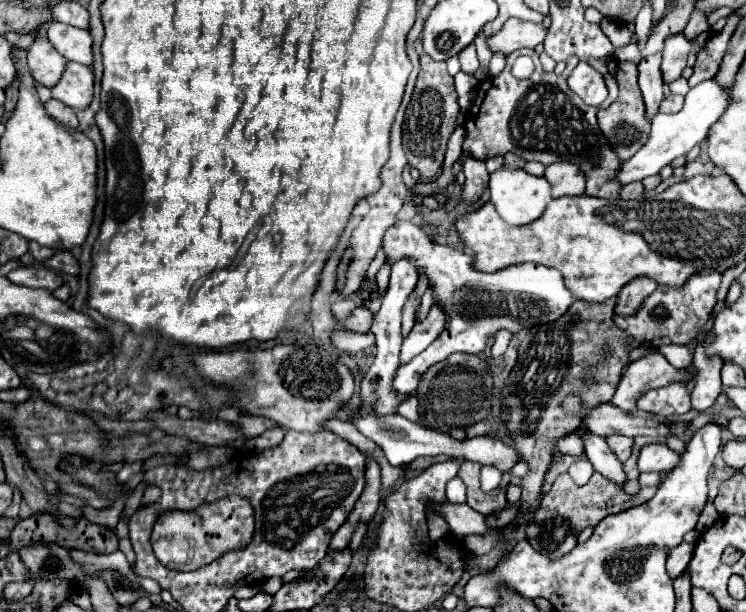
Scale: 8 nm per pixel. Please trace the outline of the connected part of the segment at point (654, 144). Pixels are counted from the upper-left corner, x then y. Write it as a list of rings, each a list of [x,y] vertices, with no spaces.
[[[710,79],[710,81],[704,81],[704,83],[700,83],[688,91],[682,111],[678,111],[674,115],[664,115],[658,111],[652,119],[652,133],[648,137],[648,143],[634,157],[630,157],[628,161],[624,161],[620,165],[620,169],[616,171],[616,183],[628,185],[634,181],[642,181],[644,177],[658,175],[658,171],[664,165],[672,163],[680,155],[686,155],[694,145],[698,145],[706,139],[708,129],[720,119],[728,101],[730,101],[730,89],[724,91],[720,85],[716,85]]]

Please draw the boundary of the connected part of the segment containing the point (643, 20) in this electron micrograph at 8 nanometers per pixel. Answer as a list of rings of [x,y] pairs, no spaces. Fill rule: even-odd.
[[[646,1],[646,7],[642,7],[642,11],[636,17],[636,45],[640,51],[646,47],[650,27],[652,27],[652,9],[650,9],[650,1]]]

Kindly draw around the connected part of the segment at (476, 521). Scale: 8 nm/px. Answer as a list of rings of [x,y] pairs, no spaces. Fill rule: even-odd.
[[[429,501],[434,511],[442,513],[450,525],[450,531],[456,537],[468,537],[468,535],[484,535],[490,531],[486,517],[480,515],[478,511],[472,511],[466,503],[462,505],[452,505],[452,503],[434,503]]]

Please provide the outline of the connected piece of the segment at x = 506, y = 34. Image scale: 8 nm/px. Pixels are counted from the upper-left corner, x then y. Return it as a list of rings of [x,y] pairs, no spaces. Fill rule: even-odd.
[[[508,19],[494,37],[488,37],[488,47],[492,51],[502,51],[504,55],[508,55],[522,47],[536,47],[544,41],[546,31],[548,29],[542,23]]]

